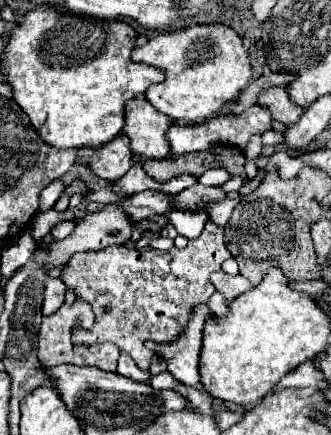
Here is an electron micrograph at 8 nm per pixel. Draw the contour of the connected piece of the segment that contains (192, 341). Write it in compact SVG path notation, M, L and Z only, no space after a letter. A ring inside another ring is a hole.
M199 304L193 309L193 319L189 321L189 327L181 333L181 339L175 339L161 355L165 355L167 369L173 373L173 377L181 379L185 385L191 385L199 391L203 391L201 375L199 375L199 355L203 347L203 329L207 319L213 315L206 304Z

